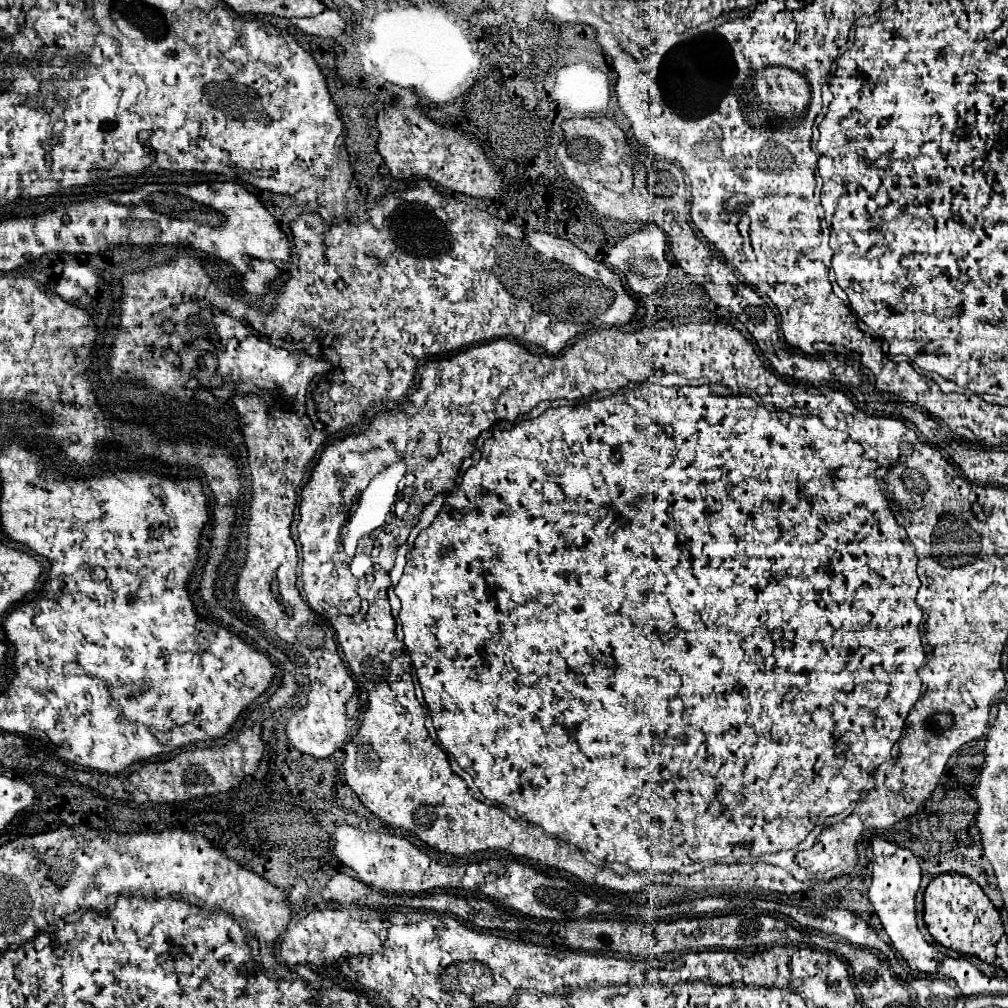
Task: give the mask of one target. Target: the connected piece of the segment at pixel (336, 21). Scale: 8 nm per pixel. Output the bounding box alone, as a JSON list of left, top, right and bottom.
[291,10,345,38]

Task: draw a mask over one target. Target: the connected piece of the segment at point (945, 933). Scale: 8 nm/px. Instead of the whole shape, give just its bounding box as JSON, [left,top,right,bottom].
[923,872,1005,962]

